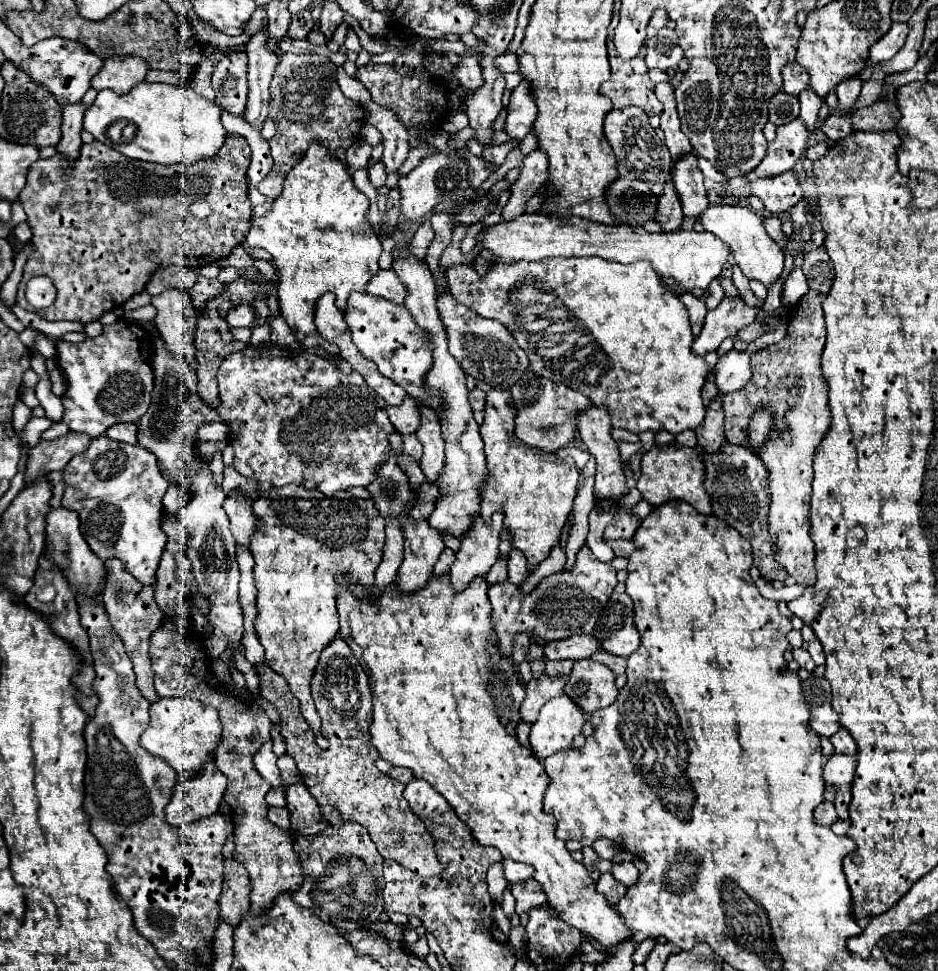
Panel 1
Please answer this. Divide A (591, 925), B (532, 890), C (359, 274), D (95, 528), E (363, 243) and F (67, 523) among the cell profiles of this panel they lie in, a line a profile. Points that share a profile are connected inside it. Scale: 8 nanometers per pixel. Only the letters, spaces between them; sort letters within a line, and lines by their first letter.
A
B
C E
D
F

